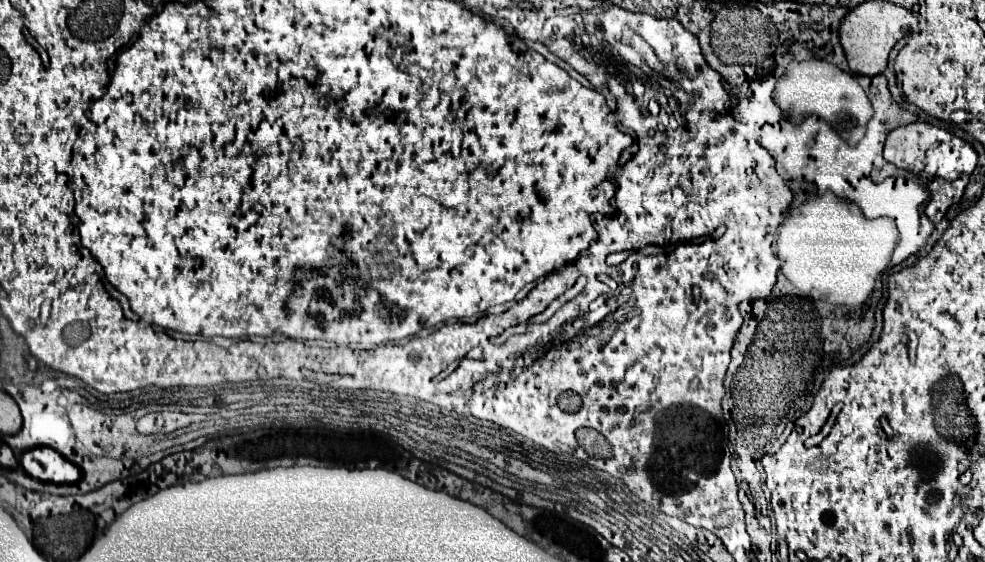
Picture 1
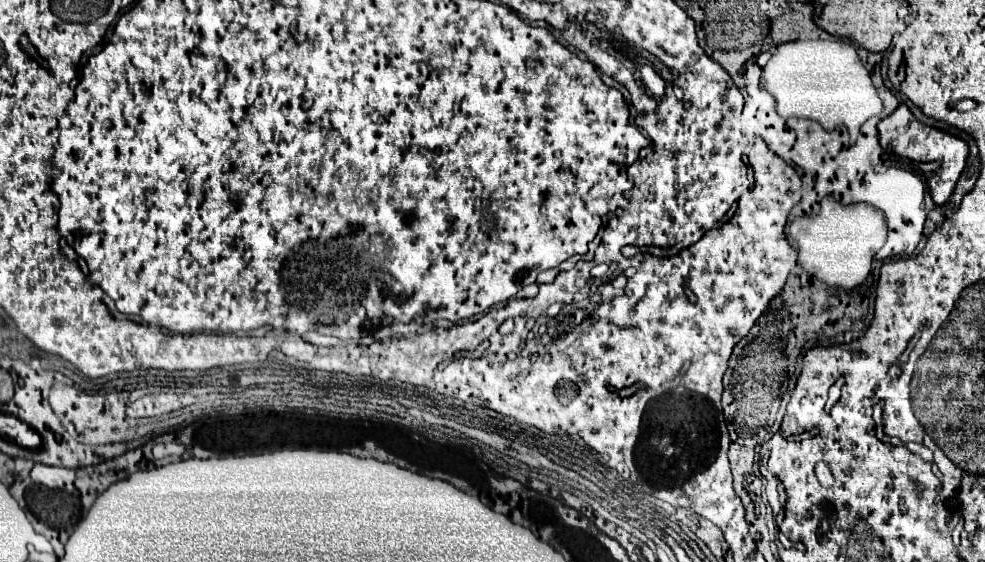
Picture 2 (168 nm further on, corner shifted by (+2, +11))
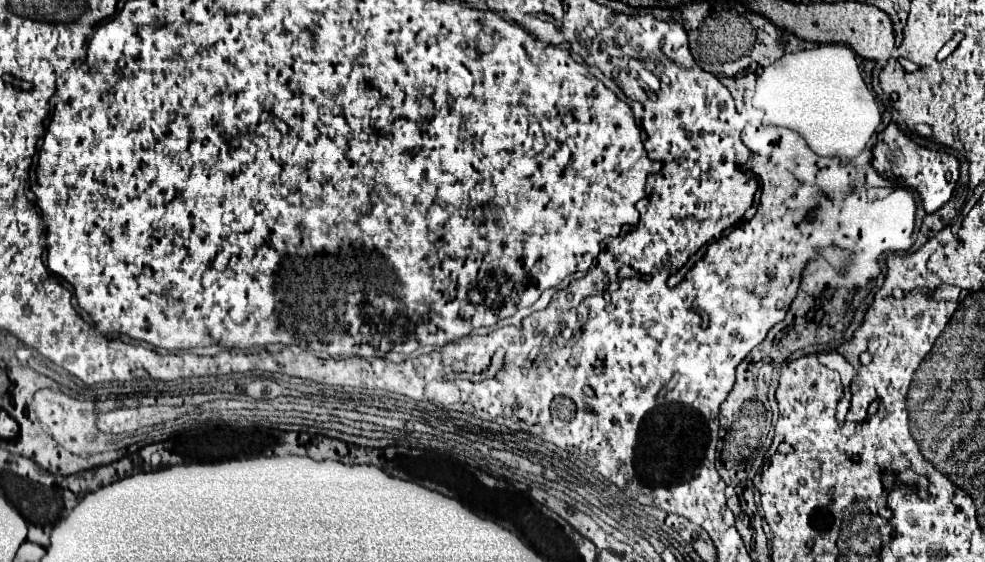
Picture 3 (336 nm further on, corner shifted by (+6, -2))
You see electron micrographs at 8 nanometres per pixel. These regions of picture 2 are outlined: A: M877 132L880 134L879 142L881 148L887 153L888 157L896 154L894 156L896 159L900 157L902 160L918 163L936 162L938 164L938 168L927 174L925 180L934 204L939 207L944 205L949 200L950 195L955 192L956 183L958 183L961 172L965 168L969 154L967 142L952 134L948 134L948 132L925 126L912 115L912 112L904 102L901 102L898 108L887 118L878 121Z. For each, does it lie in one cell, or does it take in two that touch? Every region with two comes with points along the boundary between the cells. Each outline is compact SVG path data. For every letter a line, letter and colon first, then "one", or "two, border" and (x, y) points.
A: one

